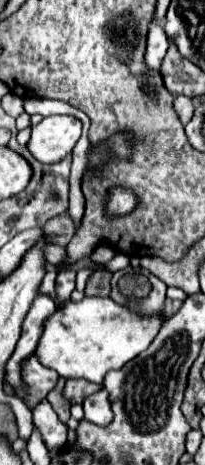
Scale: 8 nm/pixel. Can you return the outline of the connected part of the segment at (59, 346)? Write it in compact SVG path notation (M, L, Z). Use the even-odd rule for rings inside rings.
M83 298L81 302L69 302L63 308L55 310L43 322L43 334L37 344L35 354L45 368L55 370L65 380L67 378L83 378L83 380L89 380L95 384L103 384L103 378L109 370L119 370L129 360L133 360L137 354L147 350L161 326L163 326L163 320L159 316L143 318L143 316L131 314L123 306L115 304L111 298Z

